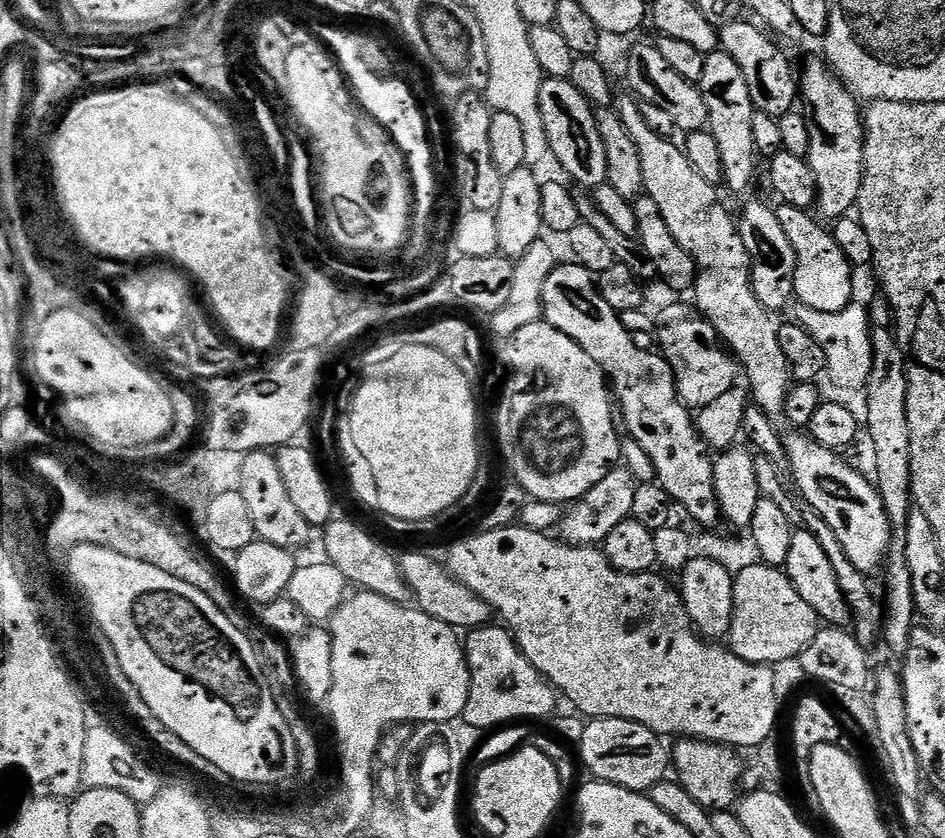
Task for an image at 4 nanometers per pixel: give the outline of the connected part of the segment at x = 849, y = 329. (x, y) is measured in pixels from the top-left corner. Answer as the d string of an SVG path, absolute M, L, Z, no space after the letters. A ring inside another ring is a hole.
M853 302L847 308L837 312L823 312L801 307L799 327L803 329L809 340L818 349L822 357L822 368L828 371L828 376L840 388L860 388L867 385L872 377L872 337L868 312L859 302ZM824 355L824 360L823 356Z

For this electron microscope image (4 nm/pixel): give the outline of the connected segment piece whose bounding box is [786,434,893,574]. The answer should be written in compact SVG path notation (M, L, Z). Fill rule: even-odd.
M792 434L796 436L787 437L786 445L788 450L788 460L791 464L790 476L793 476L796 479L796 488L795 491L798 493L799 499L803 501L803 503L809 504L822 516L822 522L826 522L826 526L830 526L830 530L834 530L835 537L838 538L838 542L842 544L842 550L846 550L846 558L850 558L850 562L854 562L854 566L858 566L858 570L862 570L866 574L872 574L872 571L875 570L876 567L878 569L885 563L885 557L888 555L888 551L893 547L892 542L892 525L888 522L887 512L883 506L883 498L880 497L880 493L877 491L877 485L873 483L871 479L868 480L863 476L862 473L859 472L856 468L851 468L850 465L847 464L846 461L843 460L843 455L837 454L831 448L823 448L821 444L817 444L815 440L812 439L811 436L807 434Z

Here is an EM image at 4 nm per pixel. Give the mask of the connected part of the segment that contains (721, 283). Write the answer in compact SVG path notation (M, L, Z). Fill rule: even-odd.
M631 95L628 96L621 100L619 97L614 107L622 126L626 126L626 134L630 134L634 146L638 148L638 158L642 158L644 192L654 198L658 214L662 214L662 222L666 222L670 234L674 234L678 246L682 246L682 250L686 250L686 254L690 254L690 258L694 260L695 311L707 320L722 341L723 347L742 369L743 375L744 372L748 375L747 387L754 404L768 417L779 417L788 397L790 372L784 365L781 337L776 337L775 330L768 325L766 309L752 293L748 255L746 246L742 246L737 221L733 217L731 220L727 210L720 205L720 200L712 189L715 188L713 181L702 178L702 174L694 170L679 143L673 142L669 137L654 134L654 130L650 130L650 126L646 126L646 120L642 118L640 104Z

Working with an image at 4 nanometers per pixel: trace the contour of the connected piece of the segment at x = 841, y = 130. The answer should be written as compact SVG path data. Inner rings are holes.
M821 64L805 66L804 77L801 75L798 80L798 96L802 104L804 100L802 115L810 134L810 150L806 159L816 183L814 208L828 222L835 222L847 217L860 197L860 183L864 177L864 130L861 109L856 109L857 97Z

